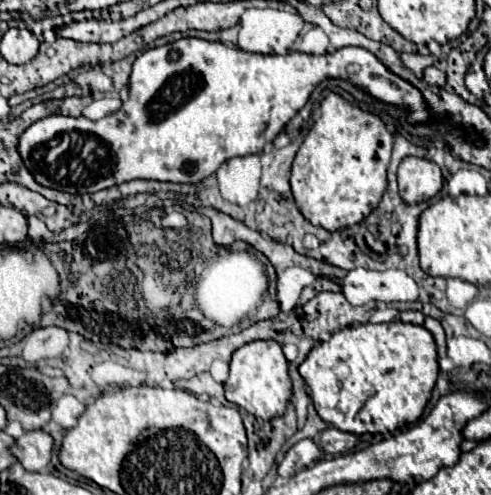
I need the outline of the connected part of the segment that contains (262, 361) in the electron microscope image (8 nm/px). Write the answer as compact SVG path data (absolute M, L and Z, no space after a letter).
M251 341L239 347L233 353L229 379L225 381L225 399L265 421L283 415L291 397L291 377L287 373L287 365L289 363L277 341Z

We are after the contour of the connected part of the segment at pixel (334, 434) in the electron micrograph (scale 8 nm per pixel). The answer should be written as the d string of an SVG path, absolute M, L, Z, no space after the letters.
M327 427L321 431L321 435L317 437L317 445L325 455L341 455L347 453L349 449L353 449L357 445L357 437L353 433L345 433L339 431L335 427Z

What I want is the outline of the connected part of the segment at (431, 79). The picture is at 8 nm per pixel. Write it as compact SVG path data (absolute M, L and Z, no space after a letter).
M427 67L423 79L425 79L431 87L445 87L447 75L445 75L445 71L441 71L441 69L437 69L437 67Z

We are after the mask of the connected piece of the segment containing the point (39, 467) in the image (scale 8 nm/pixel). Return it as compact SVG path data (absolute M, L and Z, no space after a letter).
M27 431L21 437L21 445L13 445L11 453L19 459L19 463L27 471L43 471L51 461L53 451L53 437L45 431Z

